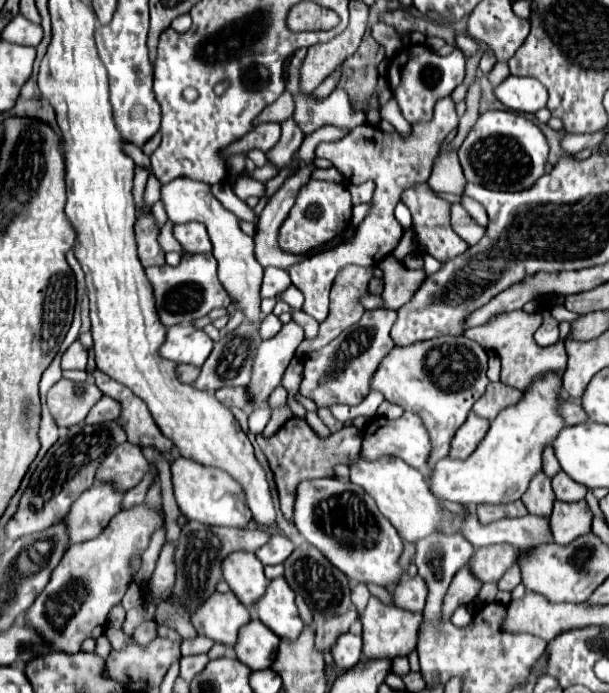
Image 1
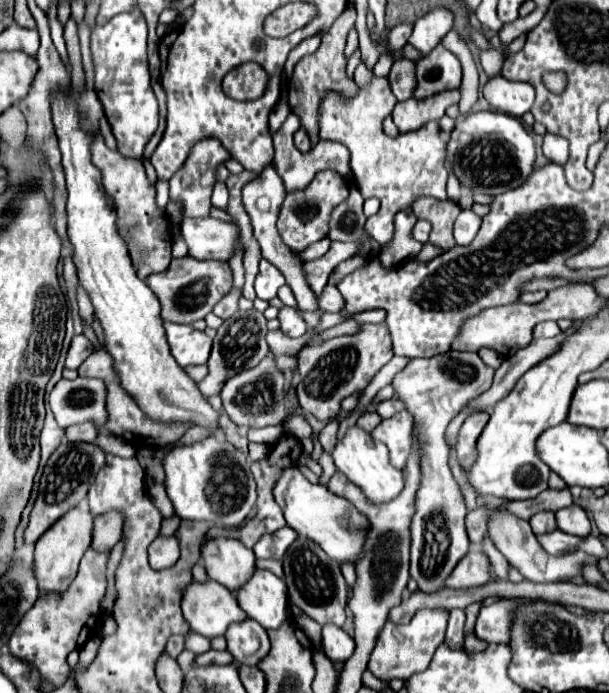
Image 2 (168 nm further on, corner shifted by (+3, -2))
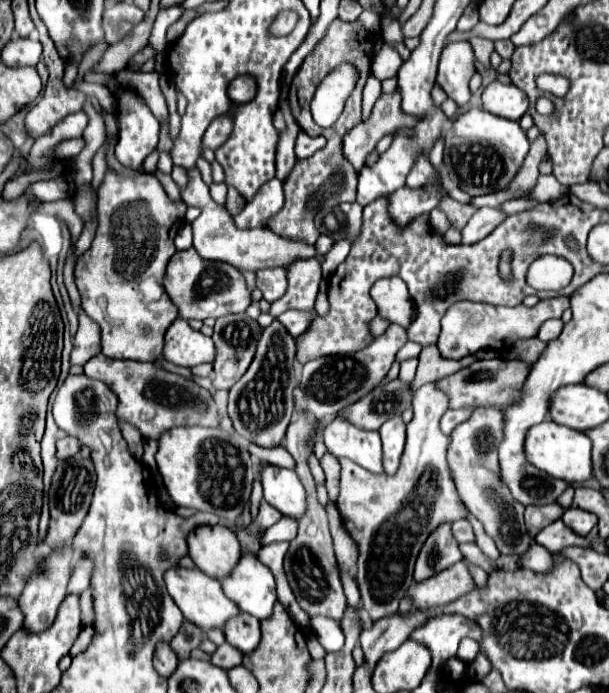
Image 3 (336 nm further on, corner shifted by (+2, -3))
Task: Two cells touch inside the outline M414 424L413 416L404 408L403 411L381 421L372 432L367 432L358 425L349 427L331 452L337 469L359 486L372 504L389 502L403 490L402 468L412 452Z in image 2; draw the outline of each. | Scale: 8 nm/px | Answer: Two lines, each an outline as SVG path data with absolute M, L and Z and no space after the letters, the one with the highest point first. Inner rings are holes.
M407 411L397 412L390 418L384 419L372 430L371 436L379 440L388 448L390 464L398 470L405 467L412 452L412 430L414 418Z
M358 425L351 426L344 432L344 436L338 439L331 453L337 469L344 476L347 476L348 480L359 486L372 504L389 502L403 490L404 476L402 470L398 470L390 464L387 446L372 438L370 432Z

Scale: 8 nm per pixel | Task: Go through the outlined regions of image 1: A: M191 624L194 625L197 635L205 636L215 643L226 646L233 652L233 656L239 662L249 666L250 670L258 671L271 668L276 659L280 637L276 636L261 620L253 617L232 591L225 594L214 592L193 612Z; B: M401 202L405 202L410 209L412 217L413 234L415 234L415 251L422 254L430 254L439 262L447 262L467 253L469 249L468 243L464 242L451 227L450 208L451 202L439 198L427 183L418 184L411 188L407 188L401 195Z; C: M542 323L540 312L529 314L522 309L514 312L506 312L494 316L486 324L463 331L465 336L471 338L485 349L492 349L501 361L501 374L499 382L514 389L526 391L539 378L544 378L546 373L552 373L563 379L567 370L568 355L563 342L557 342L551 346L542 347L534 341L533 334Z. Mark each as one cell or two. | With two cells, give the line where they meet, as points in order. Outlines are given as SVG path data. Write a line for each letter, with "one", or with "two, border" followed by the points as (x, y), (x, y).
A: two, border (253, 617), (238, 631), (232, 650)
B: one
C: one

